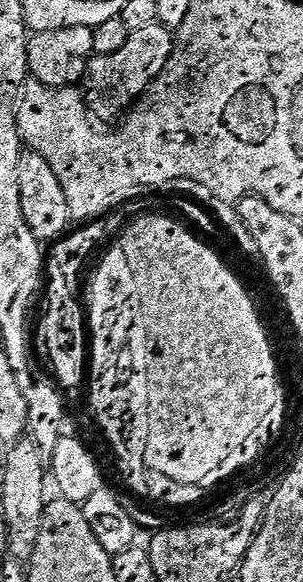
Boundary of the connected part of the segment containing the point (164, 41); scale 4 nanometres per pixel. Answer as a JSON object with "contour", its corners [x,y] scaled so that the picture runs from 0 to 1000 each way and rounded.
{"contour":[[[502,41],[462,52],[429,53],[413,76],[399,76],[386,89],[314,93],[284,108],[271,153],[281,156],[290,191],[317,204],[380,203],[389,196],[416,198],[545,119],[564,100],[571,58],[525,43]]]}

